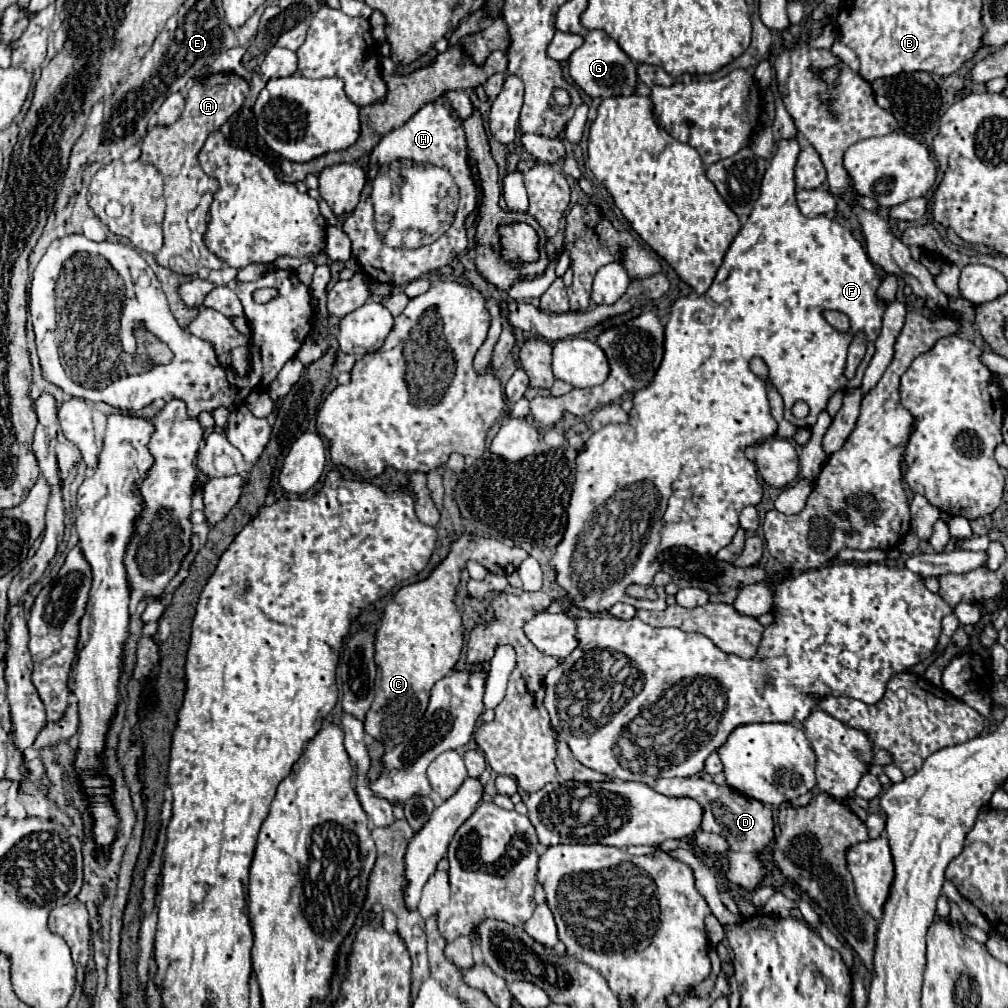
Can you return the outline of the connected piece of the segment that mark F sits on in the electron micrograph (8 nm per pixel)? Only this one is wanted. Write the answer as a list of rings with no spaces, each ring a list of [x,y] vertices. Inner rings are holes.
[[[780,140],[776,144],[774,158],[762,180],[760,198],[756,200],[746,224],[730,244],[710,290],[704,296],[684,296],[674,302],[670,318],[664,326],[664,356],[660,368],[646,388],[634,392],[634,406],[628,422],[608,424],[594,432],[586,440],[586,448],[576,458],[576,482],[568,508],[566,536],[552,550],[550,558],[550,564],[556,570],[556,580],[568,592],[568,598],[574,600],[574,606],[586,608],[588,612],[608,612],[616,602],[626,602],[642,610],[666,608],[664,590],[656,590],[658,598],[650,602],[626,596],[624,588],[628,584],[652,584],[654,546],[660,544],[662,514],[672,494],[670,484],[680,476],[682,464],[708,466],[708,492],[722,496],[726,506],[726,516],[712,516],[712,520],[708,520],[708,532],[704,532],[700,552],[704,548],[706,556],[716,556],[720,548],[730,544],[738,530],[740,510],[762,500],[756,464],[744,456],[744,450],[760,444],[764,434],[776,434],[778,426],[770,414],[766,396],[768,382],[784,398],[784,418],[794,420],[794,426],[798,428],[812,428],[818,414],[826,410],[834,392],[844,392],[846,388],[852,390],[862,384],[864,370],[874,356],[874,342],[880,334],[882,314],[886,310],[886,304],[878,296],[880,278],[876,266],[850,230],[842,228],[824,214],[808,218],[798,210],[794,180],[798,152],[798,140]],[[698,310],[712,314],[712,320],[708,324],[694,320],[692,314]],[[822,310],[844,312],[850,318],[850,330],[838,332],[832,328],[824,320]],[[856,332],[868,334],[868,352],[862,358],[856,376],[846,380],[846,350]],[[754,356],[766,362],[766,378],[758,378],[750,370],[748,364]],[[800,400],[810,406],[810,414],[806,418],[796,418],[792,414],[792,406]]]

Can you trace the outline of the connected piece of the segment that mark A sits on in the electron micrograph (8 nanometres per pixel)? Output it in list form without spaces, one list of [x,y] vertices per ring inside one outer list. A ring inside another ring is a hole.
[[[214,74],[214,76],[206,76],[202,82],[194,84],[186,96],[186,108],[182,112],[182,116],[172,124],[172,126],[154,126],[144,138],[142,138],[142,156],[140,162],[146,164],[156,164],[158,170],[164,174],[164,198],[166,198],[166,216],[164,216],[164,246],[162,250],[156,254],[156,262],[176,274],[186,274],[186,276],[194,276],[198,272],[198,268],[206,266],[210,270],[220,270],[222,268],[222,260],[212,254],[204,242],[206,236],[206,212],[210,210],[212,198],[218,190],[218,182],[208,176],[200,162],[198,162],[198,152],[202,150],[206,138],[210,136],[210,132],[218,130],[234,112],[238,112],[244,104],[248,96],[248,84],[244,78],[236,76],[236,74]]]

